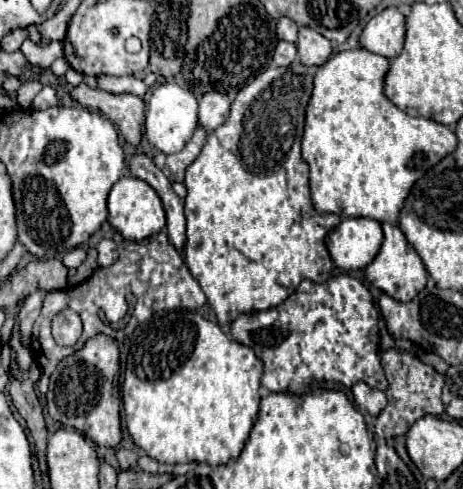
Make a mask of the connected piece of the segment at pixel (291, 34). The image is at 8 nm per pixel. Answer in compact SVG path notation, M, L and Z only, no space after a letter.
M280 18L276 34L278 34L280 40L296 42L298 40L298 24L294 20L290 20L290 18Z

